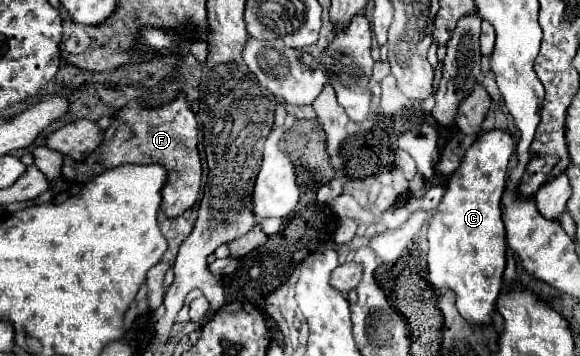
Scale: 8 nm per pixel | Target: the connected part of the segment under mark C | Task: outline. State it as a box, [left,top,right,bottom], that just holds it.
[427,131,515,325]

